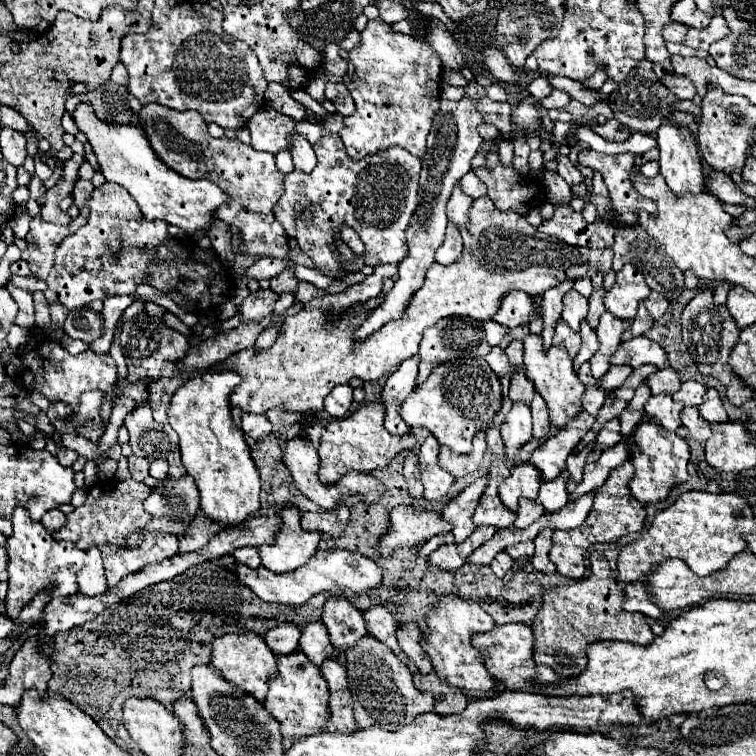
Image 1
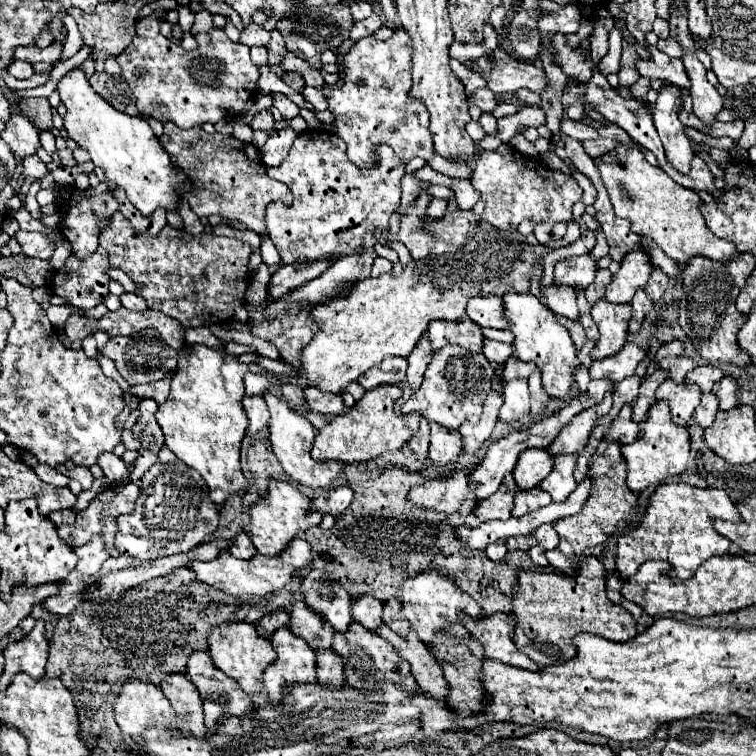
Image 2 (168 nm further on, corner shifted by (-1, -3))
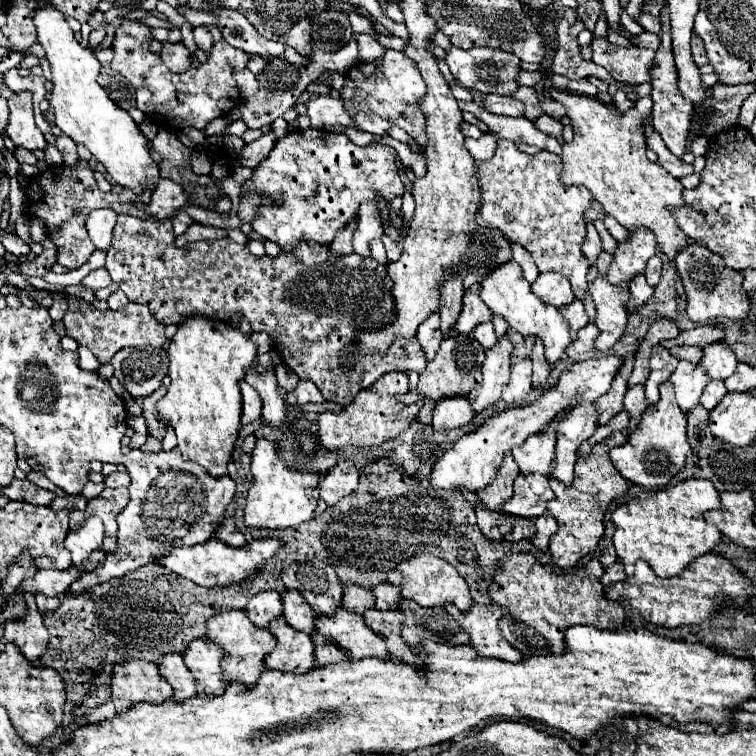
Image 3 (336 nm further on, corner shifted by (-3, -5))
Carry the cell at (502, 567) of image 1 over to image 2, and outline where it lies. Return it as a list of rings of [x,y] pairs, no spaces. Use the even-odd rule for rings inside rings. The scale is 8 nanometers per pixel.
[[[499,539],[499,541],[491,543],[491,545],[485,549],[485,553],[487,553],[487,555],[493,559],[493,561],[503,561],[503,555],[507,555],[505,541],[503,541],[503,539]]]

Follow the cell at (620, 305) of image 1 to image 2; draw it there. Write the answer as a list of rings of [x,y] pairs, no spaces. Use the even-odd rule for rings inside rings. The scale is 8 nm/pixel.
[[[631,251],[621,263],[619,273],[611,279],[605,299],[611,303],[631,303],[637,289],[645,289],[651,275],[651,263],[643,251]]]

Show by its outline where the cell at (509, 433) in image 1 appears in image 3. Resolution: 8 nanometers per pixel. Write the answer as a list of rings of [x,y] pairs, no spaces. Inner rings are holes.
[[[523,359],[511,367],[509,383],[503,389],[503,399],[509,405],[519,405],[531,391],[531,359]]]

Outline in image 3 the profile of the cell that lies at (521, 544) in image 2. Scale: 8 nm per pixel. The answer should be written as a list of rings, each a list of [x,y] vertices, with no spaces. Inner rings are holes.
[[[517,517],[513,521],[513,527],[509,533],[505,533],[505,539],[507,541],[519,541],[519,539],[530,540],[535,534],[535,525],[531,519],[523,519],[523,517]]]

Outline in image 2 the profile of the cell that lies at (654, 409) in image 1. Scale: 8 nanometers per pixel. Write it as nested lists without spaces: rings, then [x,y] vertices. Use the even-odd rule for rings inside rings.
[[[665,379],[659,385],[655,397],[657,397],[657,401],[669,403],[675,425],[687,425],[687,421],[691,419],[691,413],[695,411],[695,407],[701,401],[701,393],[695,385],[685,385],[685,383],[677,385],[671,379]]]

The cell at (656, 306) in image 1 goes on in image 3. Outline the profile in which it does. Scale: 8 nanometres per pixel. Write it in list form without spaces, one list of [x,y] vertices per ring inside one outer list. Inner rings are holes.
[[[653,255],[653,259],[649,259],[649,263],[645,267],[645,277],[647,277],[647,283],[651,287],[655,287],[655,283],[661,277],[661,257],[659,255]]]

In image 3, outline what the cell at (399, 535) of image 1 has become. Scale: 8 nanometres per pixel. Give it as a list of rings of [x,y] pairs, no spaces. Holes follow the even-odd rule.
[[[615,355],[573,363],[559,375],[559,381],[555,387],[547,389],[541,397],[537,397],[529,405],[521,405],[521,407],[505,409],[505,411],[497,409],[497,413],[491,415],[489,419],[483,419],[475,431],[463,435],[459,441],[455,441],[453,447],[435,463],[433,473],[443,473],[443,475],[431,475],[431,485],[441,487],[441,489],[467,487],[473,493],[487,487],[489,483],[493,483],[493,479],[497,475],[497,467],[507,449],[521,445],[531,433],[541,431],[545,421],[551,421],[563,409],[577,405],[577,403],[593,403],[595,399],[599,399],[609,389],[611,379],[619,371],[621,363],[623,363],[623,359],[615,357]]]

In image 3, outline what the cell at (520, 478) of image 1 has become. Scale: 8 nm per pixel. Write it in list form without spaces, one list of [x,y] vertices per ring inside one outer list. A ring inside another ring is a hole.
[[[545,423],[545,429],[541,429],[535,435],[529,435],[529,439],[525,439],[525,443],[521,447],[513,449],[513,457],[521,469],[521,473],[541,473],[541,475],[551,475],[553,471],[553,463],[555,463],[555,427],[549,427],[549,423]]]

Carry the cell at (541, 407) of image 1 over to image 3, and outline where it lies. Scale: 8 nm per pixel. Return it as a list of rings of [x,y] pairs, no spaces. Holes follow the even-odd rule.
[[[541,339],[535,341],[535,347],[531,351],[531,361],[533,361],[533,387],[547,387],[551,365],[545,359],[545,351],[543,351]]]

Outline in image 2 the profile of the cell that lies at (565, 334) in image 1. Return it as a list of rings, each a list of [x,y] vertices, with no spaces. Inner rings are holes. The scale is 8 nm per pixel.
[[[557,315],[557,321],[569,331],[569,335],[571,335],[571,339],[575,343],[575,349],[579,351],[583,347],[583,343],[585,343],[585,329],[583,329],[583,325],[579,321],[571,321],[571,319],[561,317],[561,315]]]

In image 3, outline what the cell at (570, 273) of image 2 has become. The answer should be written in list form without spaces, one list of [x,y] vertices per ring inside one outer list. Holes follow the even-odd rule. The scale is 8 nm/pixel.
[[[587,221],[587,237],[583,241],[583,255],[589,259],[589,263],[593,263],[597,259],[597,255],[601,253],[601,237],[593,225],[593,221]]]

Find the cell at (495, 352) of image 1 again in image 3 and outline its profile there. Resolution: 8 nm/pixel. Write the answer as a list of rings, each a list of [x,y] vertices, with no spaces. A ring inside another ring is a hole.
[[[489,321],[489,323],[479,323],[477,327],[473,327],[473,337],[485,347],[485,349],[489,349],[489,347],[493,347],[493,343],[497,343],[497,335],[495,335],[495,331],[493,331],[493,323]]]

